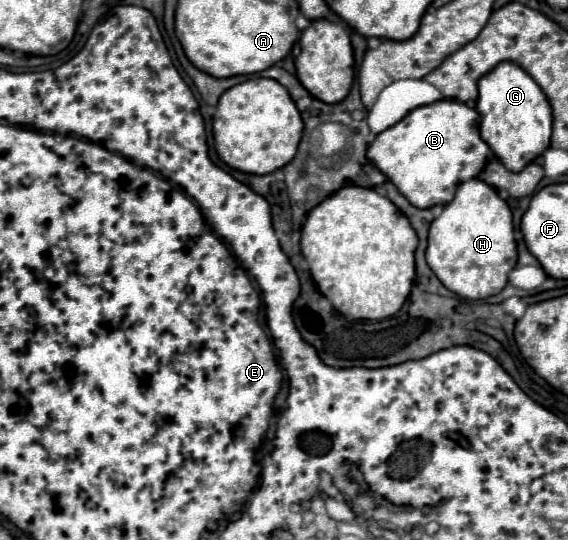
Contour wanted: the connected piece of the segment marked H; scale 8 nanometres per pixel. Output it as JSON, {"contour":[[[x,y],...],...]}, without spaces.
{"contour":[[[481,179],[461,183],[455,199],[431,223],[427,263],[439,281],[465,299],[485,299],[507,285],[509,271],[517,265],[517,245],[509,205]]]}

